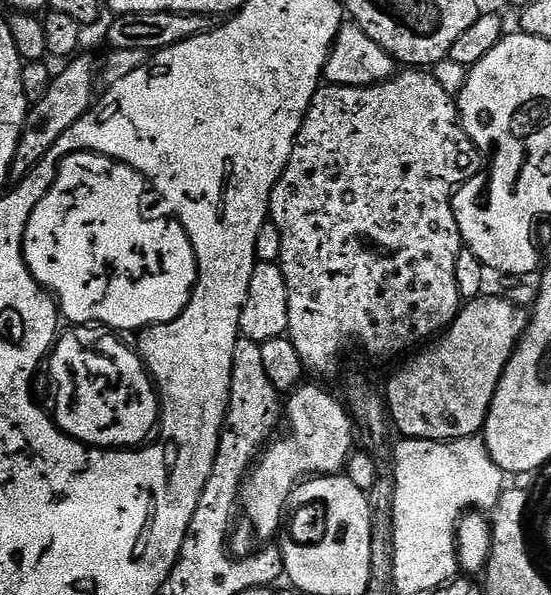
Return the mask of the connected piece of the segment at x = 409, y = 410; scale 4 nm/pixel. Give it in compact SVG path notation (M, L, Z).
M506 296L487 297L470 299L460 309L459 315L451 325L430 345L423 348L428 350L420 349L414 355L416 358L400 374L395 374L388 380L387 388L385 387L387 412L394 429L396 431L399 429L404 439L420 438L434 442L452 442L458 438L473 438L487 423L487 413L497 392L497 384L527 330L529 317L526 309L515 306Z

